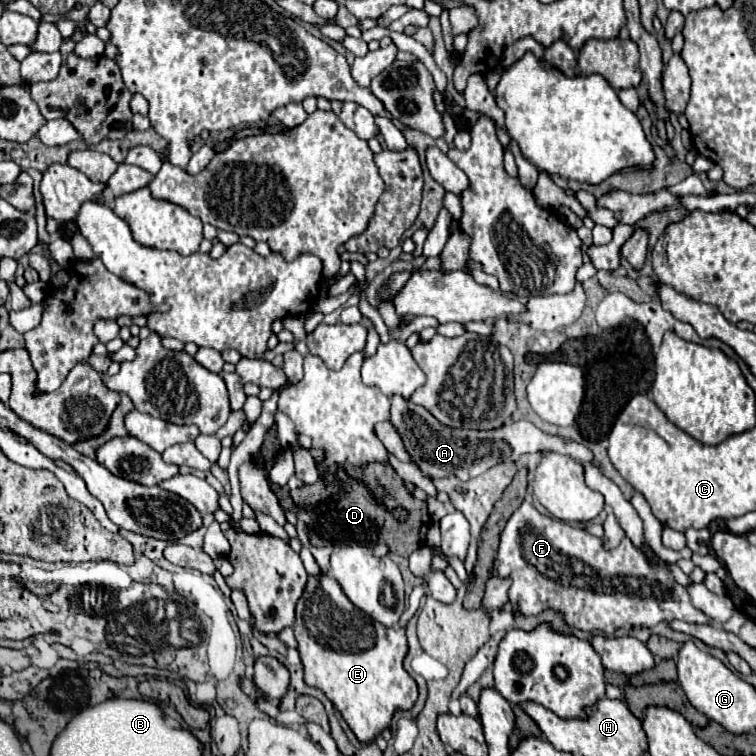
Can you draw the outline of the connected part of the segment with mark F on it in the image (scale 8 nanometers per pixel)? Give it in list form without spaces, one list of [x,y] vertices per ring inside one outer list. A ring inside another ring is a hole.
[[[523,501],[521,507],[511,515],[503,533],[497,555],[499,577],[509,577],[509,601],[517,605],[521,615],[539,615],[545,609],[553,609],[565,613],[563,621],[569,627],[577,627],[581,631],[603,631],[613,635],[615,629],[631,625],[631,627],[655,627],[661,621],[681,619],[687,623],[709,623],[711,619],[691,605],[689,593],[683,585],[677,587],[675,579],[659,565],[659,557],[655,557],[655,565],[647,561],[643,549],[635,547],[629,537],[623,537],[615,549],[605,549],[605,541],[591,535],[581,527],[573,527],[555,517],[541,515],[529,501]]]

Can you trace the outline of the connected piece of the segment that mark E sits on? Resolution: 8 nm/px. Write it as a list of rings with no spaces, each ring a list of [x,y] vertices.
[[[323,573],[321,577],[309,577],[303,597],[297,603],[297,621],[293,629],[299,643],[301,661],[305,667],[305,683],[309,687],[321,689],[327,695],[327,699],[343,715],[343,719],[347,721],[347,725],[361,743],[371,743],[391,725],[391,719],[397,711],[407,711],[415,705],[417,683],[403,669],[403,659],[409,651],[405,631],[393,627],[389,629],[371,619],[369,615],[365,615],[347,599],[341,585],[327,573]]]

